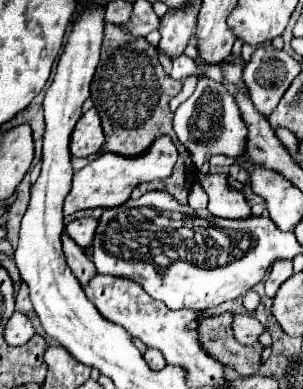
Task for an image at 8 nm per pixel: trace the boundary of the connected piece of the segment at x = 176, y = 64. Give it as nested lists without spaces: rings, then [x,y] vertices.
[[[180,56],[172,62],[172,74],[170,76],[175,80],[184,80],[192,76],[194,72],[198,72],[198,64],[188,56]]]

